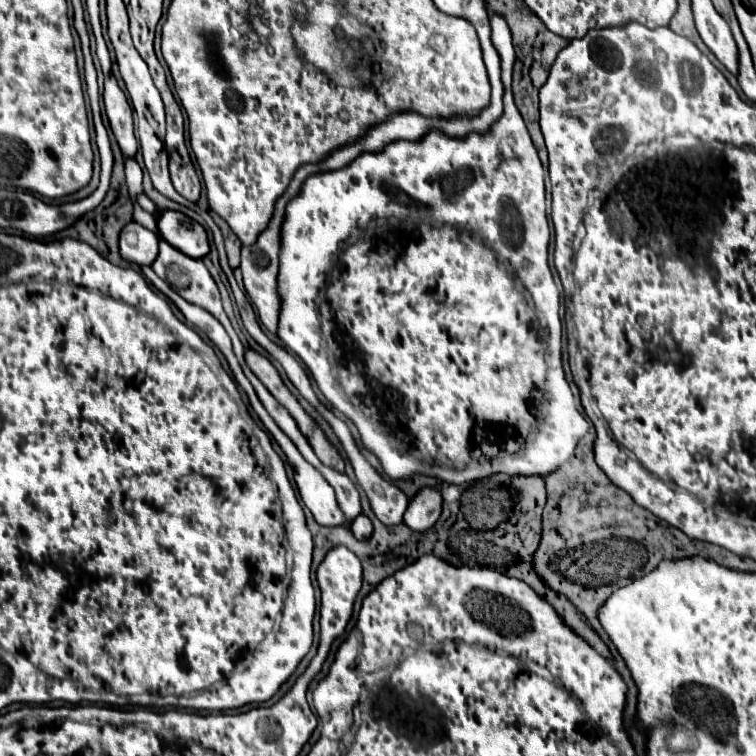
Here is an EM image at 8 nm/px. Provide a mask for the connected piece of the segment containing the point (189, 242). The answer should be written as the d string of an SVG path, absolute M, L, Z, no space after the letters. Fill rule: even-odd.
M161 211L157 219L157 227L159 227L161 239L171 243L175 249L183 251L185 255L201 259L209 253L205 229L197 221L191 221L189 217L185 217L183 213Z

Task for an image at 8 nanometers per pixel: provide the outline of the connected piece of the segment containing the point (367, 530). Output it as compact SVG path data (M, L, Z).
M359 515L359 517L349 525L349 529L351 529L351 533L355 535L355 539L367 539L367 537L371 535L371 531L373 531L371 521L369 521L365 515Z

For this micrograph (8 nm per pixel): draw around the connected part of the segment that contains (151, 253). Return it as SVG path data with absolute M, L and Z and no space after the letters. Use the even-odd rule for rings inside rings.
M131 221L121 231L119 249L125 261L137 263L141 267L151 265L159 255L159 237L153 231L141 227L139 223Z

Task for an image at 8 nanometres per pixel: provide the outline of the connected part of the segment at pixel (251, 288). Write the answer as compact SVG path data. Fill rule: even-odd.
M261 241L245 245L241 249L241 273L243 285L251 303L255 305L261 323L275 333L279 319L279 295L277 295L277 269L279 269L279 251L277 265L265 257L265 247Z

